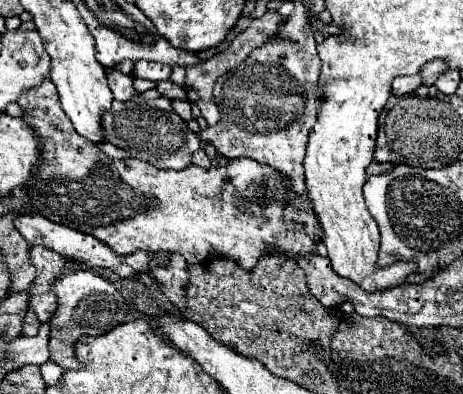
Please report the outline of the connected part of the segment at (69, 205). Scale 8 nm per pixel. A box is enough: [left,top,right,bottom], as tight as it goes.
[17,82,322,270]

